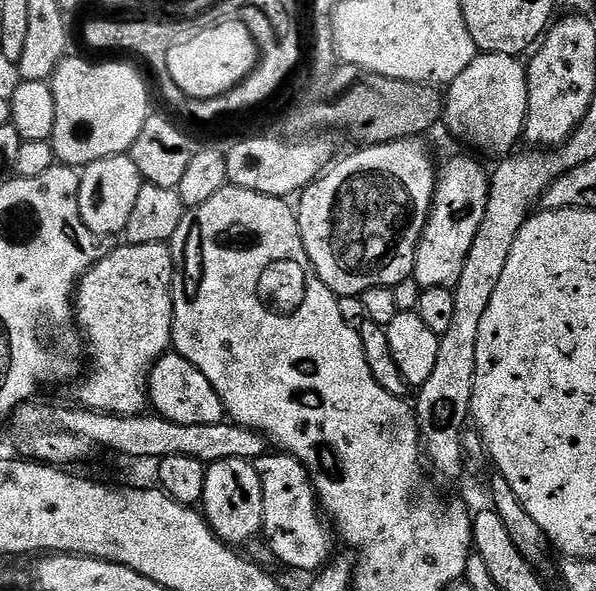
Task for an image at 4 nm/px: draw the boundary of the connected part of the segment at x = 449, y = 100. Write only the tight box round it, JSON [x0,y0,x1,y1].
[442,53,527,156]

